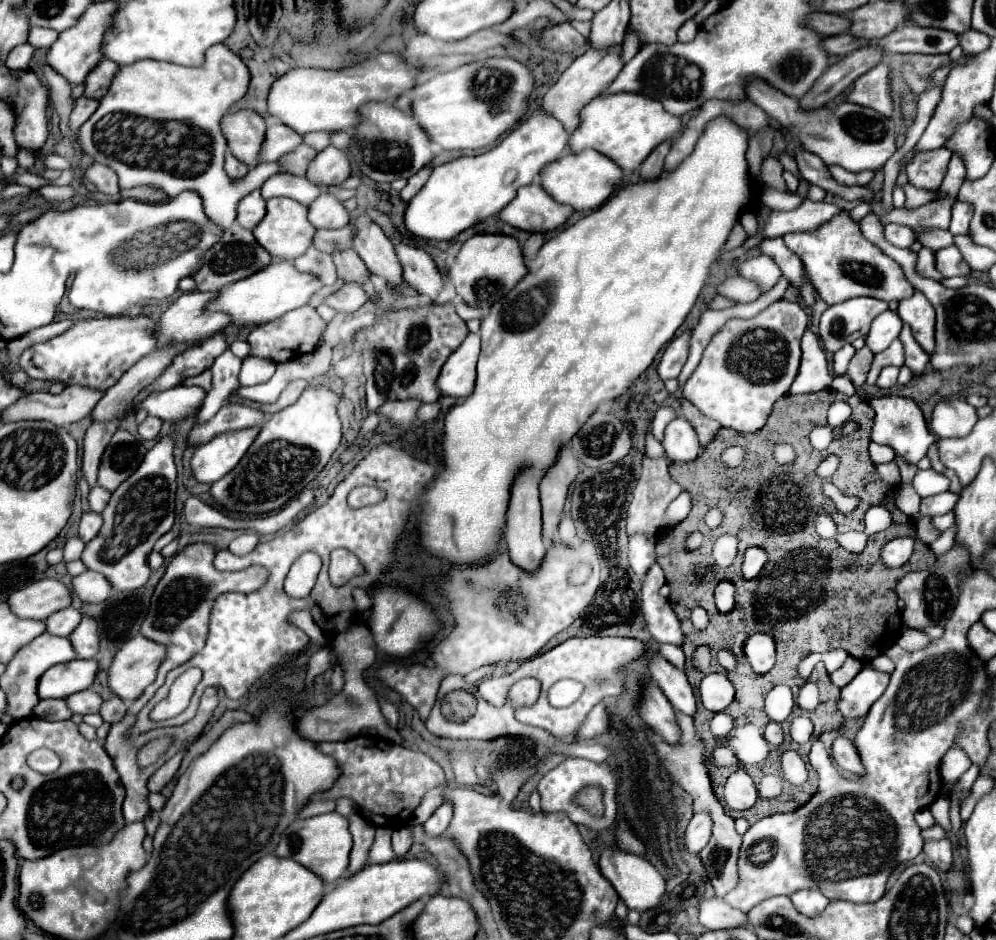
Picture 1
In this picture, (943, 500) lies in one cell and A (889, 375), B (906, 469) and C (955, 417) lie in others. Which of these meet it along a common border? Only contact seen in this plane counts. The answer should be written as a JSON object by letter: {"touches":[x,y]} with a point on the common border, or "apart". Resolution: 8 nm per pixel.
{"A":"apart","B":"apart","C":"apart"}

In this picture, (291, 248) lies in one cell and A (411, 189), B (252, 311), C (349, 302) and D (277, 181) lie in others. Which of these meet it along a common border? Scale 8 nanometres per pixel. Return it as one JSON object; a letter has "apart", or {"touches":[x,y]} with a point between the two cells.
{"A":"apart","B":{"touches":[282,259]},"C":"apart","D":{"touches":[288,197]}}

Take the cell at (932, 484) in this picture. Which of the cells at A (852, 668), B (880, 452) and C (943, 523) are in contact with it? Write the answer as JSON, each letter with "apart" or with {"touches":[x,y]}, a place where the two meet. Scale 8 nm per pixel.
{"A":"apart","B":"apart","C":"apart"}

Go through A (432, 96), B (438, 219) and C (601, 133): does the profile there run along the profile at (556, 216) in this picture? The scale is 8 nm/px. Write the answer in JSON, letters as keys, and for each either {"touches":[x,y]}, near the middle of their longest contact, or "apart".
{"A":"apart","B":{"touches":[516,194]},"C":"apart"}

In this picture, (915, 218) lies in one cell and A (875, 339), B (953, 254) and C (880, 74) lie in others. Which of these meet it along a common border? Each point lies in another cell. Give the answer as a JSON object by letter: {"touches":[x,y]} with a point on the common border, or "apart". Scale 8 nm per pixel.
{"A":"apart","B":"apart","C":"apart"}

